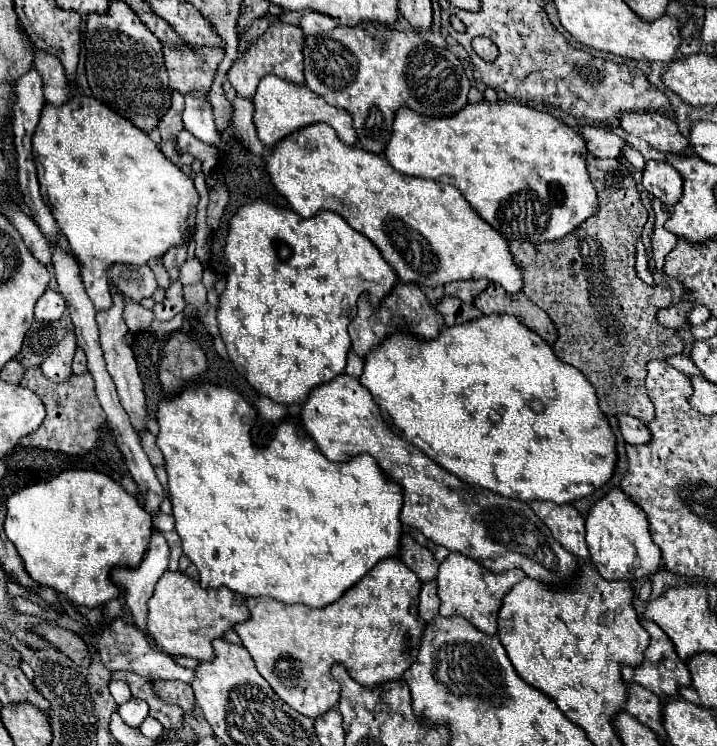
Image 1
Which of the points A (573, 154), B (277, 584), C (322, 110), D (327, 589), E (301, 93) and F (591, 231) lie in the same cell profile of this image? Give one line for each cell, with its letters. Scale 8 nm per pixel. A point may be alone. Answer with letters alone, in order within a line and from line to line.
A
B D
C E
F

